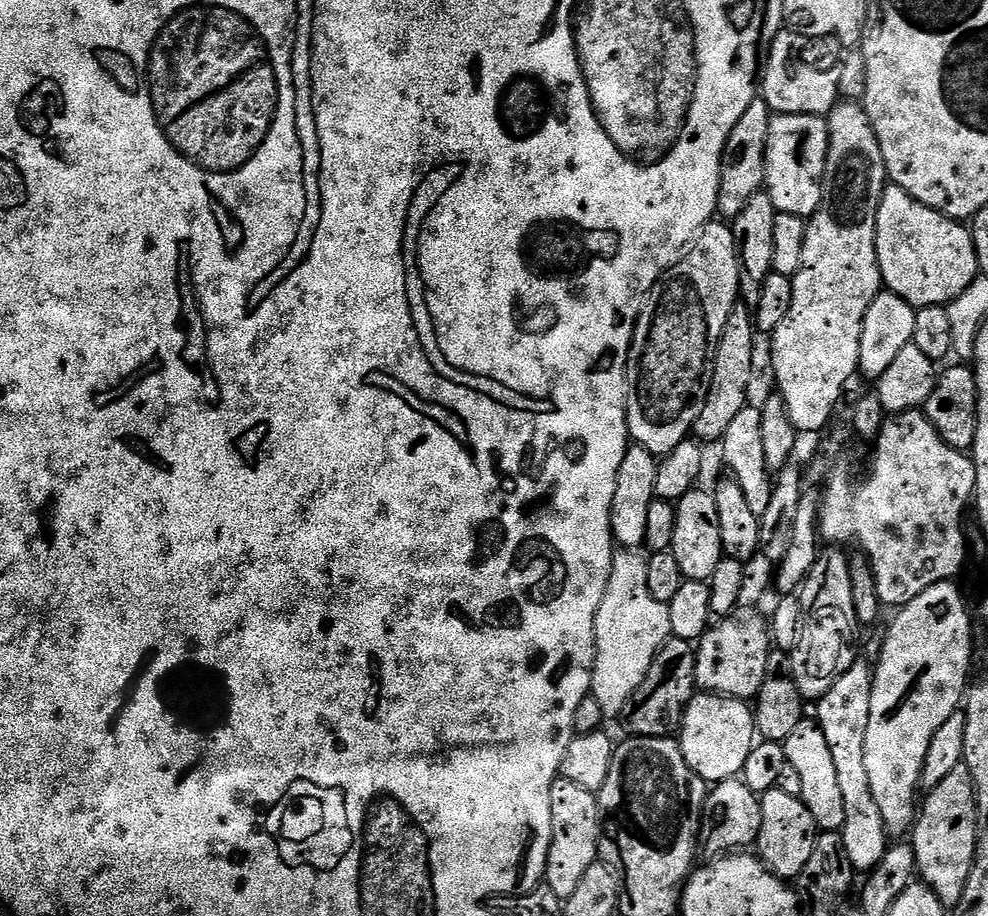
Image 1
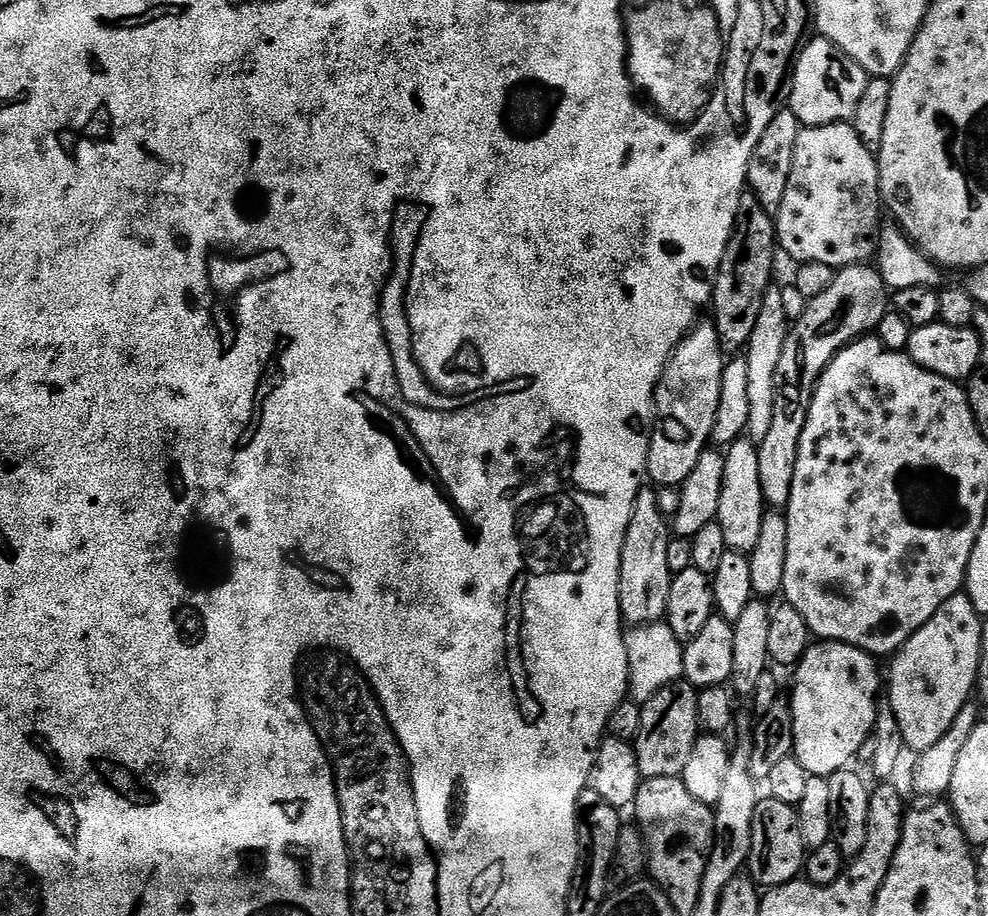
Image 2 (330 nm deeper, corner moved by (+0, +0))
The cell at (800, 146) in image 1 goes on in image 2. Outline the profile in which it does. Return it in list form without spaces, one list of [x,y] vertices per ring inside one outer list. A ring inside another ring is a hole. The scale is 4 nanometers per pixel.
[[[851,123],[801,127],[790,180],[780,211],[774,216],[783,255],[785,252],[797,265],[822,262],[833,270],[871,261],[882,227],[880,212],[880,165],[873,149],[861,142]]]

